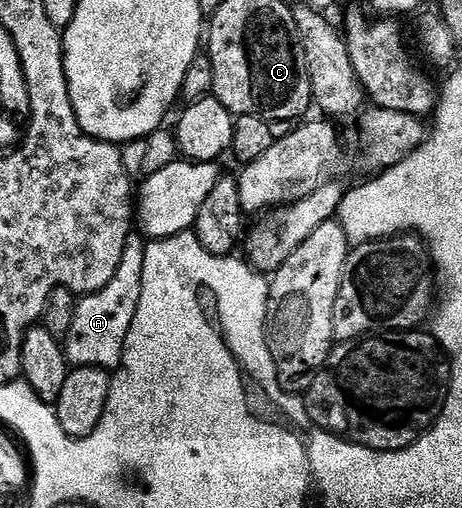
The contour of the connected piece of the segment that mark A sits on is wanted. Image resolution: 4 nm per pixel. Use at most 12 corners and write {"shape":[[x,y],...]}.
{"shape":[[143,235],[118,274],[77,303],[69,365],[120,367],[142,298]]}

